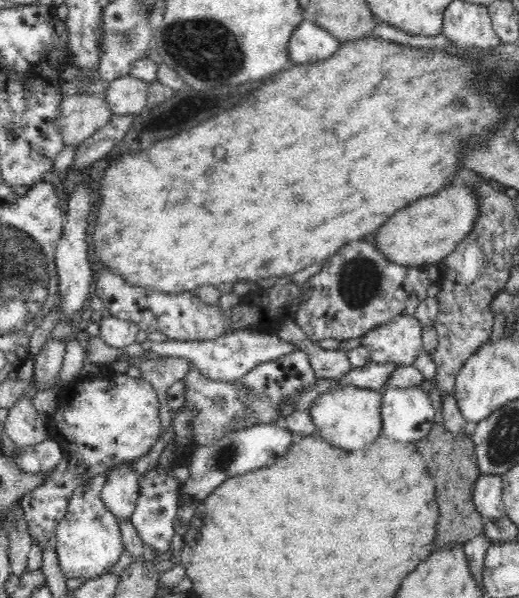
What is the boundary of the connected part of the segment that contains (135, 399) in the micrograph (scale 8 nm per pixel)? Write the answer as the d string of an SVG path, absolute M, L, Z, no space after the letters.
M110 373L104 377L81 378L67 385L58 393L58 406L55 413L47 421L48 437L58 442L62 458L54 466L52 473L32 491L23 495L20 506L24 510L26 525L32 542L39 544L44 551L53 542L56 542L56 528L67 514L67 506L71 494L91 478L103 474L126 461L133 461L147 455L156 441L160 439L165 430L161 429L159 420L159 401L153 385L142 377L129 377L127 373Z

